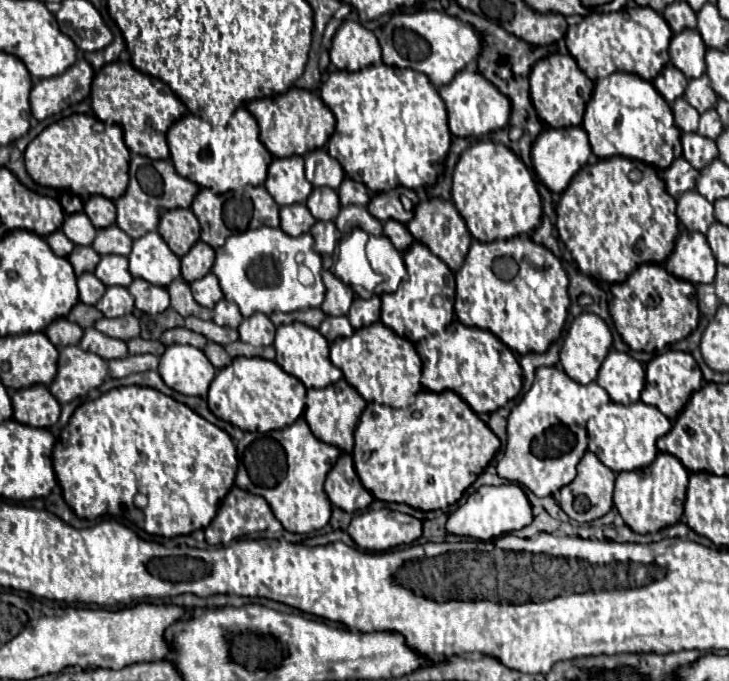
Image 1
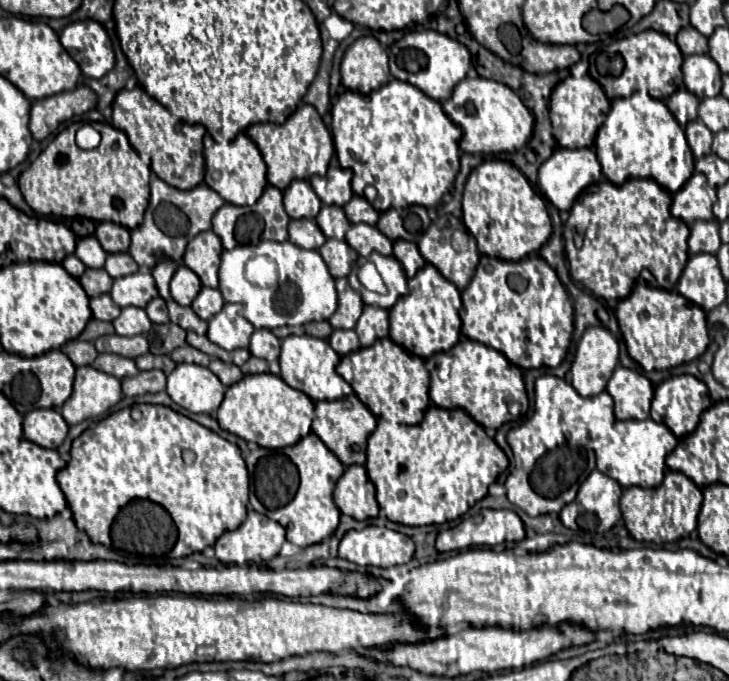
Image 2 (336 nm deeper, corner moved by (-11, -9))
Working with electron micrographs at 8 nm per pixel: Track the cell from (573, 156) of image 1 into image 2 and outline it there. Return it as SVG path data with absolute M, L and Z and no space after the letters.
M558 148L546 162L542 162L538 170L538 186L542 194L558 208L558 210L570 210L578 194L592 182L598 182L602 176L600 162L596 158L596 152L592 148L578 148L578 150L568 150L568 148Z

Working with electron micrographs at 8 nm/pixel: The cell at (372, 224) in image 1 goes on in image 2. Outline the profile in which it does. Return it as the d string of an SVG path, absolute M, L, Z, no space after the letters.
M352 224L346 234L346 242L364 258L368 258L372 252L378 252L382 256L392 256L392 240L384 238L384 234L376 230L376 226Z

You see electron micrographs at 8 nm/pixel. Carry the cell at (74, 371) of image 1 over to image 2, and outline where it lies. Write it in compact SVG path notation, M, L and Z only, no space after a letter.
M80 366L76 368L74 392L60 408L60 414L70 426L74 426L82 420L104 414L114 404L118 404L120 398L122 390L118 378L104 374L92 366Z

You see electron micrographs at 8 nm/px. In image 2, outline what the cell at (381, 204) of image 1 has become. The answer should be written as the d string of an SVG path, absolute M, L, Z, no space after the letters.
M386 210L380 214L380 220L376 224L376 228L390 240L414 240L414 236L410 232L406 232L404 222L400 218L400 214L396 210Z

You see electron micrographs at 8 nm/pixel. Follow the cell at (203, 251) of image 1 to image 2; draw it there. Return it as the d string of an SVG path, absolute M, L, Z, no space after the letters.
M180 264L176 268L172 280L170 280L170 294L172 294L172 298L180 306L190 306L192 300L196 298L196 294L200 292L200 288L202 288L200 278L190 268Z

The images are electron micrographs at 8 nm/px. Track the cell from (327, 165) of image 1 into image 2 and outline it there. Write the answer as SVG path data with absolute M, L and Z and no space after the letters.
M332 166L332 168L328 168L328 174L324 178L322 176L312 176L310 184L316 190L318 198L322 200L322 204L326 204L326 206L330 206L330 204L344 206L354 196L350 180L352 180L350 170Z

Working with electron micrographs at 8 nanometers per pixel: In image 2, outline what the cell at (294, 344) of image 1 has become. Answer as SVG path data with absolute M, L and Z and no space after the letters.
M286 336L282 340L282 354L280 354L280 378L310 396L312 400L336 400L352 394L350 384L336 374L336 364L340 356L330 348L330 344L322 338L312 336Z

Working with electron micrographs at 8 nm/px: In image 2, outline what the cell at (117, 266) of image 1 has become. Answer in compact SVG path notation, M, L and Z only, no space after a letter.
M136 272L124 278L116 278L110 296L120 308L144 308L152 298L158 296L158 290L150 272Z

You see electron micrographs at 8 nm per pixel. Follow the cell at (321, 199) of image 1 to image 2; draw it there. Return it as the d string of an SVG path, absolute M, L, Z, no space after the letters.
M322 206L320 214L316 216L316 224L320 226L326 238L336 238L336 240L342 240L346 230L350 228L344 208L340 206Z

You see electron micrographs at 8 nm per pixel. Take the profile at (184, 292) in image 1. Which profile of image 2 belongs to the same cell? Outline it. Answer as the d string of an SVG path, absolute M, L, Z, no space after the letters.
M168 300L166 304L168 304L170 320L172 320L174 324L178 324L178 326L184 328L184 330L192 330L192 332L196 332L196 334L206 334L208 324L206 324L204 320L200 320L190 306L180 306L180 304L172 302L172 300Z

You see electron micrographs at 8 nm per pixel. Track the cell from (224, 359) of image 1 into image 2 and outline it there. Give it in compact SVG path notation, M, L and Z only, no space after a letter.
M212 360L208 368L220 378L220 382L224 386L232 386L232 384L236 384L244 378L242 370L236 364L226 364L226 362L220 362L220 360Z

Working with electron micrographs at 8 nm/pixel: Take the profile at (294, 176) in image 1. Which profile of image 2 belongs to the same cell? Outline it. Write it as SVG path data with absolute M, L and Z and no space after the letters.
M294 180L286 190L284 190L284 208L290 218L316 218L320 212L320 198L312 190L310 182L306 180Z

